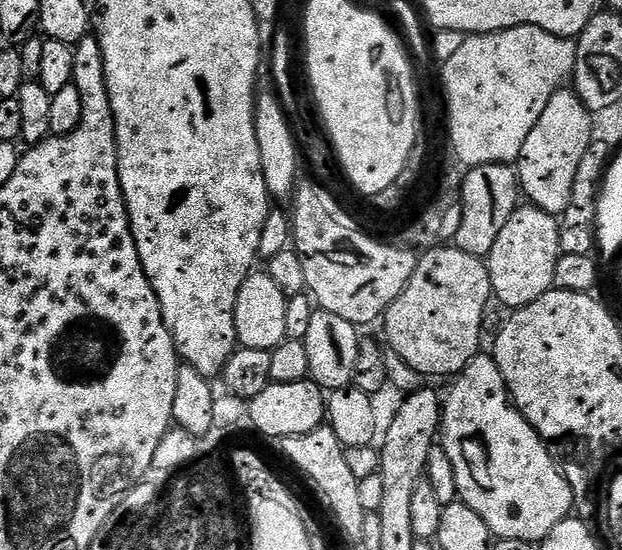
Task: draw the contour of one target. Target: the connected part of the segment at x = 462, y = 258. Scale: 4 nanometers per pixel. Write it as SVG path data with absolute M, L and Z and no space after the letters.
M456 246L430 248L417 261L411 282L395 298L393 305L385 311L383 325L388 347L397 351L397 356L409 368L425 376L456 377L471 362L471 358L482 351L481 327L485 324L485 307L493 296L489 277L489 265L480 256L472 256Z

